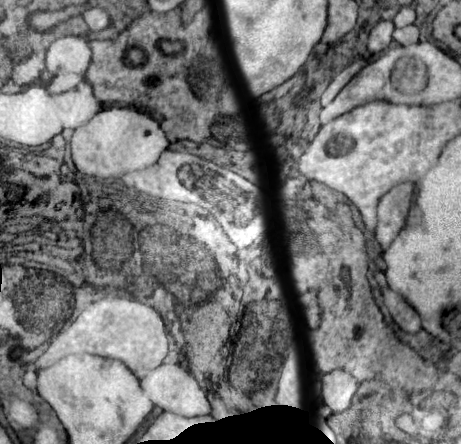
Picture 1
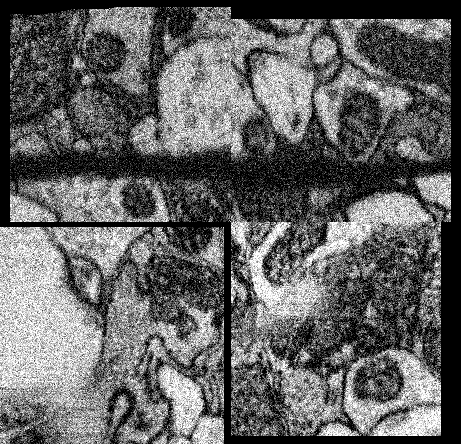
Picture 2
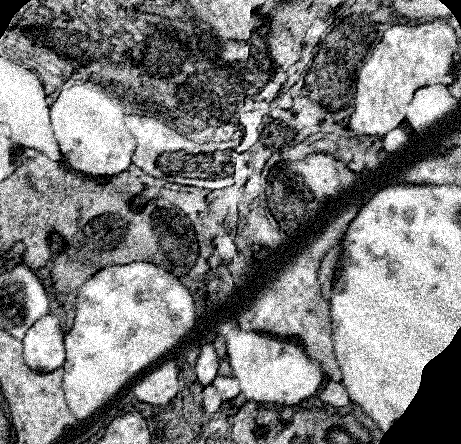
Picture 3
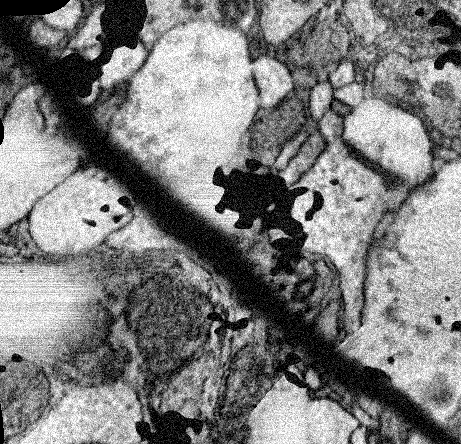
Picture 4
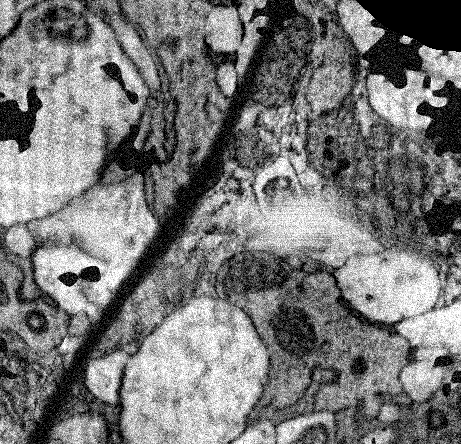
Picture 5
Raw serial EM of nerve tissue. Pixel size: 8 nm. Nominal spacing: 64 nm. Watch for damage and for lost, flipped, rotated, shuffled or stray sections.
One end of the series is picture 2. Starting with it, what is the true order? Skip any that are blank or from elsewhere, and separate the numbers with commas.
2, 1, 5, 3, 4

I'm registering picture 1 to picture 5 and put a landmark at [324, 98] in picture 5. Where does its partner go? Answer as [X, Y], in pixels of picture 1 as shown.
[206, 317]

